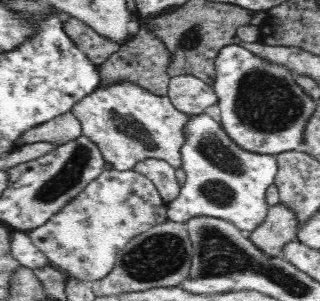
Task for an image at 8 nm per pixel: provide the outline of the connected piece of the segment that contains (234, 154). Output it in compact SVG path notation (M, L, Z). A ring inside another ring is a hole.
M190 114L183 137L181 168L186 173L186 182L179 196L167 204L169 219L186 223L191 217L215 217L232 222L245 234L262 225L269 210L266 189L275 183L278 171L276 156L240 148L226 135L222 124L208 114Z

